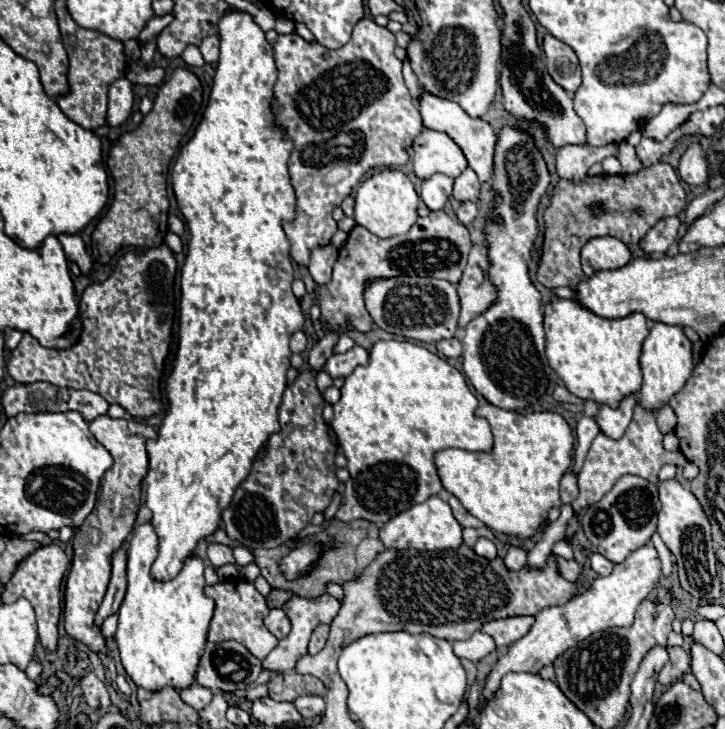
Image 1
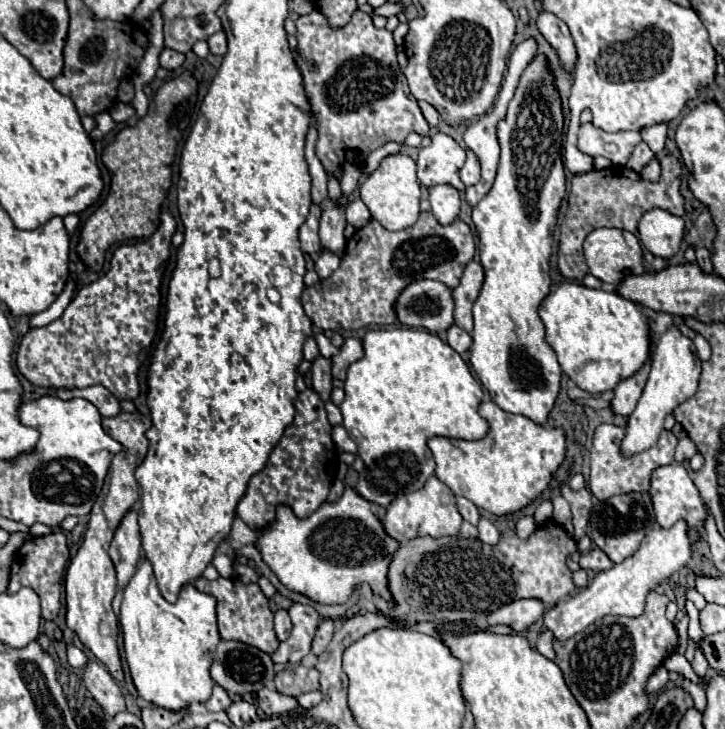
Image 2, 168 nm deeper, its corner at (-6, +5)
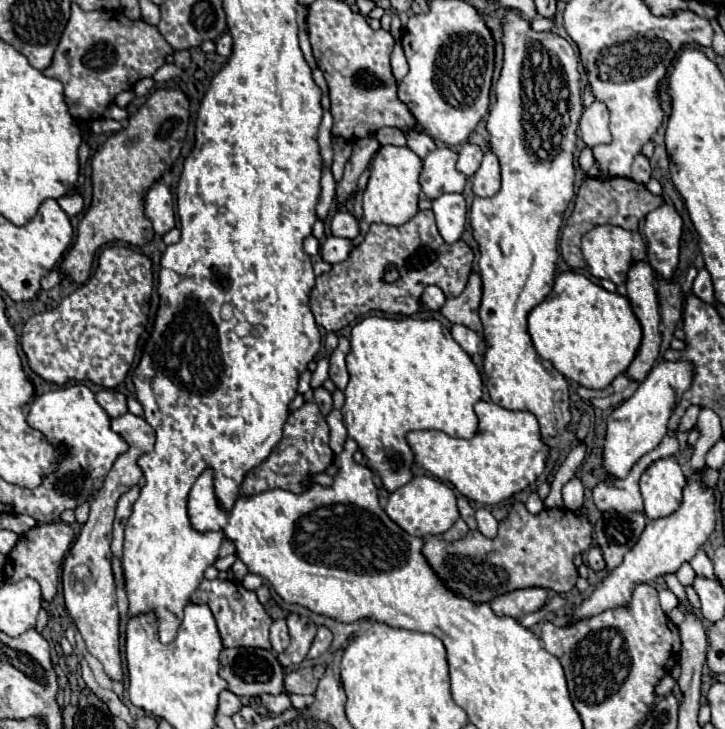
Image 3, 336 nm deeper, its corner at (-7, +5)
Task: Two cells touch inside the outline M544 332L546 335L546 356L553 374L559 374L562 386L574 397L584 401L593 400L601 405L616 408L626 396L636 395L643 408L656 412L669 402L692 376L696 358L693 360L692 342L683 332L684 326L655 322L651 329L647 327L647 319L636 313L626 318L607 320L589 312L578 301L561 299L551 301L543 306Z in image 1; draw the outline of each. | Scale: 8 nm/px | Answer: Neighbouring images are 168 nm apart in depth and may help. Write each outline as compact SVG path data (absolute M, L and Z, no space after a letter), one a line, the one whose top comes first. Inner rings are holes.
M561 299L551 301L543 306L544 332L546 335L546 356L553 374L559 374L562 386L574 397L584 401L593 400L601 405L616 408L626 396L639 397L642 385L642 374L639 357L643 342L649 334L647 319L643 314L636 313L626 318L607 320L589 312L578 301Z
M655 322L643 342L639 357L642 385L638 398L646 410L653 410L653 412L659 410L685 386L692 376L696 362L696 358L693 360L693 352L691 352L691 348L694 349L694 346L685 336L683 327Z

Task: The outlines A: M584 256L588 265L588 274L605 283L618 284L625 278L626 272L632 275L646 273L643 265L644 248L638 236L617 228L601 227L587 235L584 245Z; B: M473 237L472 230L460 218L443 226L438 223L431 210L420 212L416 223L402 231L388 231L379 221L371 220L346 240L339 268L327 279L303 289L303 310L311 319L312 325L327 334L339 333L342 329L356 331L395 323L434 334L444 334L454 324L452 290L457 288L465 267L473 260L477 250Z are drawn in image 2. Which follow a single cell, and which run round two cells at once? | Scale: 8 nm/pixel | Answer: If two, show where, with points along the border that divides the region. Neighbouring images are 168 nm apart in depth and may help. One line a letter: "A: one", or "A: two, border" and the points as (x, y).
A: one
B: two, border (451, 290), (440, 280), (422, 278), (411, 282), (397, 296), (394, 303), (398, 322)

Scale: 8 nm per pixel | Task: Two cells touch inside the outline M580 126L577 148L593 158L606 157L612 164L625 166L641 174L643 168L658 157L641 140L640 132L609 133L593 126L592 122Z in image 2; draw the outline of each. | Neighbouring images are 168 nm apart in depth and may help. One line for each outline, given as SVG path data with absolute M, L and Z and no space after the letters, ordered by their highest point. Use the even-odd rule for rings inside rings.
M592 122L582 123L578 132L577 148L591 157L606 157L610 159L612 164L625 166L628 163L628 159L633 152L633 148L640 143L640 132L624 131L618 133L609 133L599 129L599 127L593 126Z
M642 140L637 146L633 148L633 152L628 159L628 163L625 164L625 167L628 169L633 169L633 171L641 174L643 172L643 168L647 166L653 158L656 157L658 156L653 153L649 145L647 145L647 143L643 142Z

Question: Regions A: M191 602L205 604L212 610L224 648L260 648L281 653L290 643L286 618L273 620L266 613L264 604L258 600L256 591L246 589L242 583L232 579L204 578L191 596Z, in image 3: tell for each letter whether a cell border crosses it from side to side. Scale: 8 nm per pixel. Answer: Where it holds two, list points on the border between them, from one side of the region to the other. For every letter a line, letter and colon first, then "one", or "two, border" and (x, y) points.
A: two, border (273, 620), (268, 633), (272, 649)

